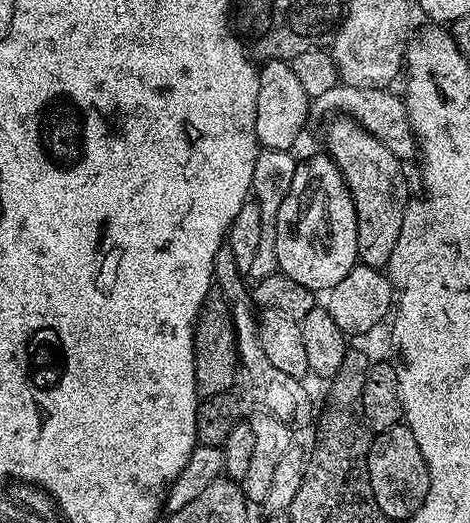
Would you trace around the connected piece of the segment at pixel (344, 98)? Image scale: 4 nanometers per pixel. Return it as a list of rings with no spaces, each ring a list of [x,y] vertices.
[[[338,83],[331,87],[331,91],[326,91],[324,95],[312,98],[311,109],[314,114],[333,113],[338,109],[338,114],[352,119],[358,125],[375,135],[379,143],[383,143],[394,153],[403,163],[408,162],[408,157],[416,158],[419,150],[417,148],[417,138],[413,135],[413,128],[409,122],[409,113],[405,110],[404,100],[397,97],[388,88],[372,89],[371,87],[351,87]]]

